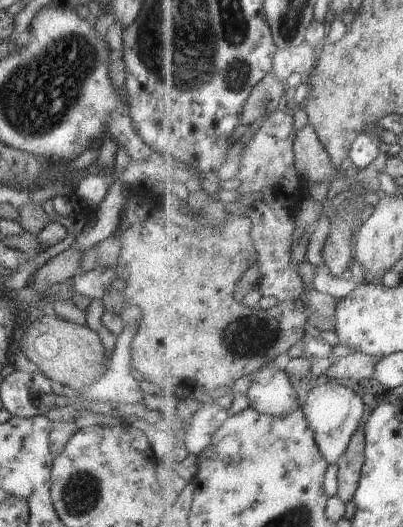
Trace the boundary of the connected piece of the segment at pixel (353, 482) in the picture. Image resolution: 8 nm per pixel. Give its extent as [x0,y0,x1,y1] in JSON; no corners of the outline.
[336,423,366,502]

